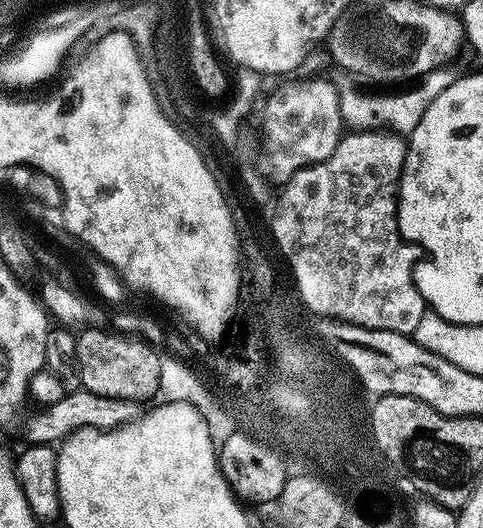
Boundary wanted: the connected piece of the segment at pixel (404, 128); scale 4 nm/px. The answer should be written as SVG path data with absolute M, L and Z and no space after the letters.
M440 67L431 70L410 86L408 93L395 93L399 91L375 91L379 93L362 93L359 89L343 89L339 96L343 120L352 130L390 129L400 135L409 135L421 123L421 115L437 99L437 95L445 91L456 81L458 72Z

